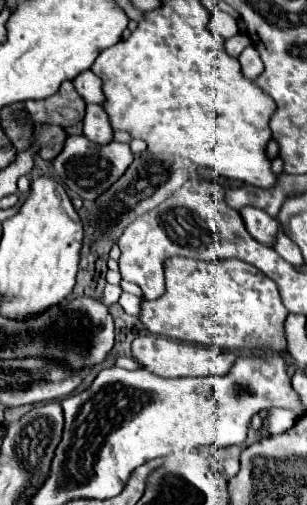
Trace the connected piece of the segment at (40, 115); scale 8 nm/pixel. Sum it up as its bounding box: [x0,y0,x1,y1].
[26,82,86,128]

